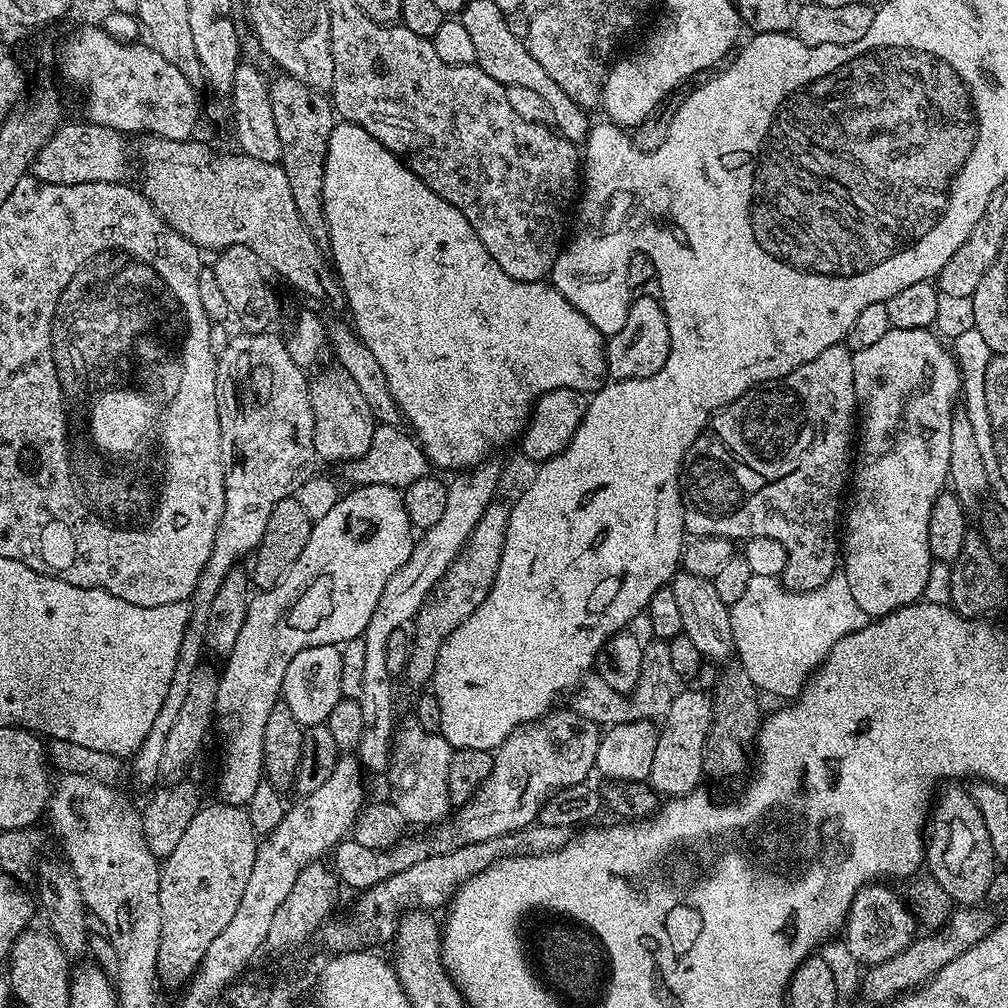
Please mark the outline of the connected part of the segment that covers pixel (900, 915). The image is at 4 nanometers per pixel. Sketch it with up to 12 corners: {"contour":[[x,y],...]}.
{"contour":[[873,882],[852,899],[842,929],[863,966],[905,952],[916,913]]}

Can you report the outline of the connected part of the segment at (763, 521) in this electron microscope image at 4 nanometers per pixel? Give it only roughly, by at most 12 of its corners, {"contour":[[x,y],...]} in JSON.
{"contour":[[843,343],[721,408],[684,455],[685,533],[838,572],[857,416]]}

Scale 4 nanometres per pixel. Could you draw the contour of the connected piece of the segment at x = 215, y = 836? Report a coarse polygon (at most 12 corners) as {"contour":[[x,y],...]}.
{"contour":[[247,807],[197,809],[163,861],[156,965],[183,989],[230,926],[258,837]]}

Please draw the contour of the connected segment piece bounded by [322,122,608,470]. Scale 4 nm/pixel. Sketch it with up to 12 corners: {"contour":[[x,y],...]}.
{"contour":[[356,124],[324,163],[351,323],[429,465],[471,470],[596,328]]}

